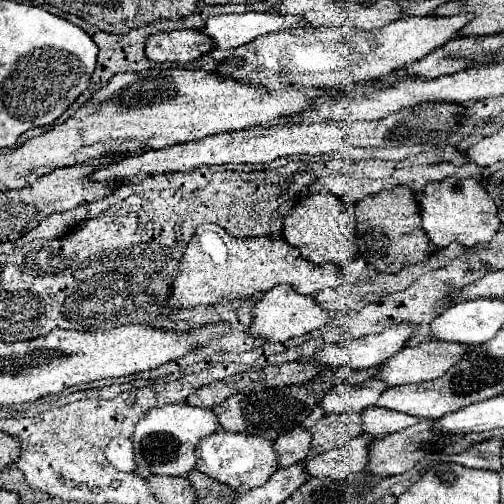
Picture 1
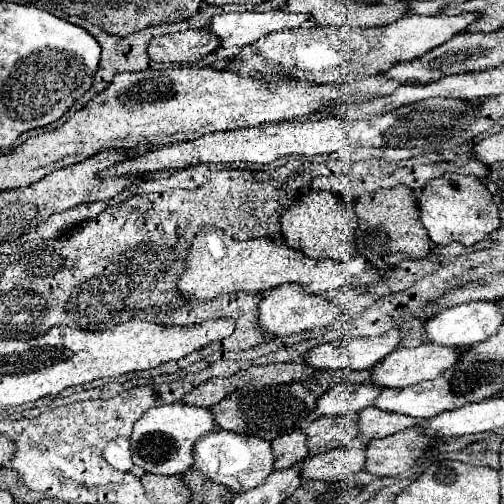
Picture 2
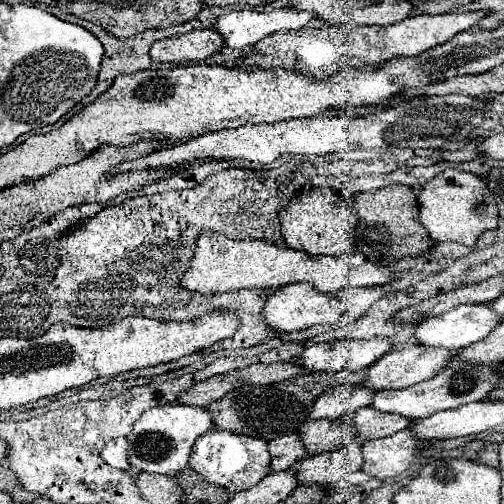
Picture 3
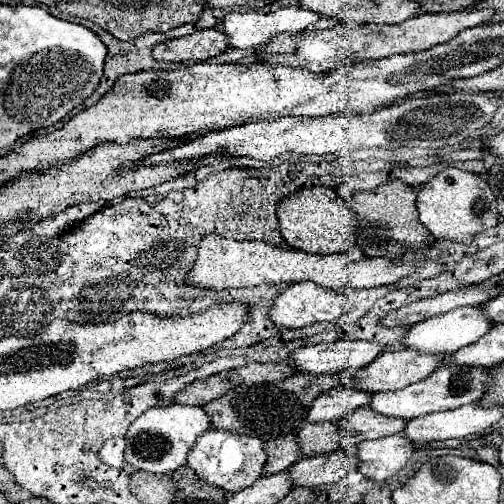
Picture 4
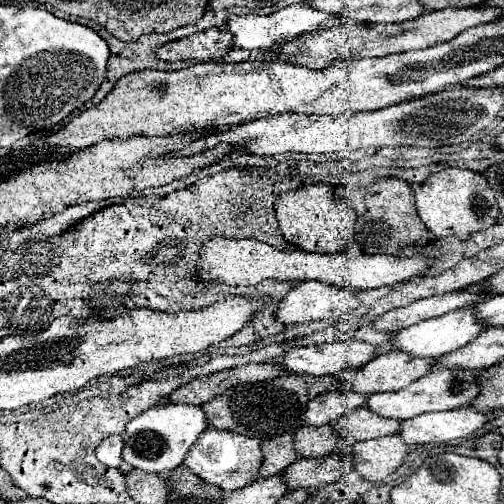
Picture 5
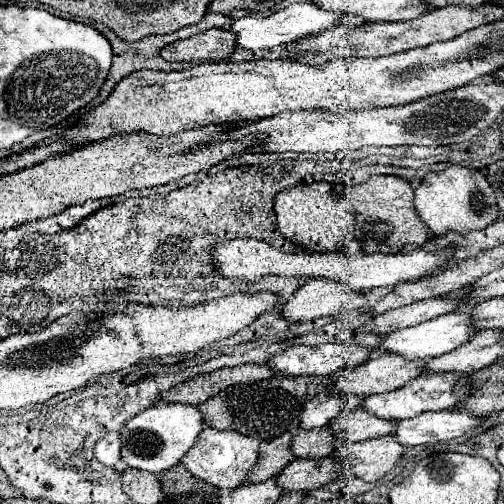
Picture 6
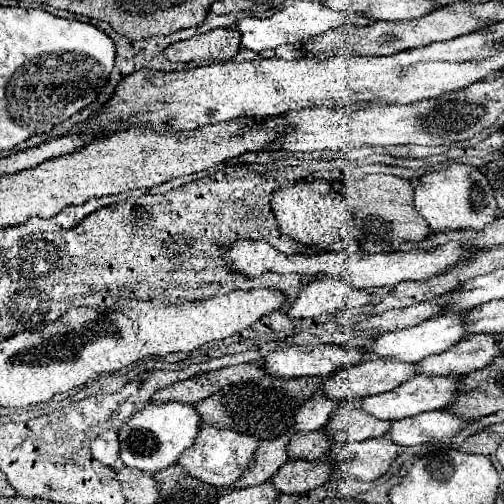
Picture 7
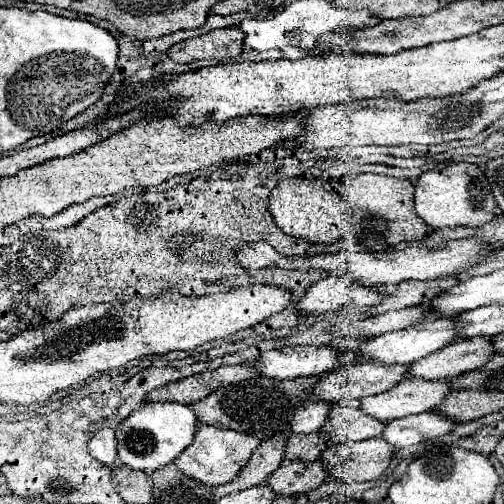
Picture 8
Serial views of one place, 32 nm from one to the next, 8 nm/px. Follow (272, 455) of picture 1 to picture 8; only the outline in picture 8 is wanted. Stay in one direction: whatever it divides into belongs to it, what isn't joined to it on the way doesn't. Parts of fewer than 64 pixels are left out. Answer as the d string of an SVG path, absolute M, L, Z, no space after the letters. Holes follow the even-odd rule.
M200 424L194 434L194 442L174 460L174 464L186 476L190 476L206 486L220 486L220 484L230 482L240 472L240 468L244 468L244 464L248 462L252 452L258 448L258 444L260 444L260 440L256 436Z

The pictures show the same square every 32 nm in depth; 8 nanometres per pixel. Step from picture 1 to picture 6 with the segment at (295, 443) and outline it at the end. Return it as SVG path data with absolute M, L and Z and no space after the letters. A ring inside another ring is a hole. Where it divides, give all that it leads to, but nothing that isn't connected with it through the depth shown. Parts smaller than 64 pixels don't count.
M282 434L274 440L264 440L260 444L258 454L260 454L258 462L252 468L252 472L248 472L248 480L242 482L242 486L266 482L268 478L276 476L294 458L290 452L290 434Z

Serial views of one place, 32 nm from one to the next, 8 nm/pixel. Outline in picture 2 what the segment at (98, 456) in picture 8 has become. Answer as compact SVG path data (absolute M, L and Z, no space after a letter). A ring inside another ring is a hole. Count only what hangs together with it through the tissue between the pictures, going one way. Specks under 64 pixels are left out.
M116 438L112 442L106 444L104 448L104 460L114 466L116 470L130 470L132 468L132 460L130 460L130 442L126 438Z

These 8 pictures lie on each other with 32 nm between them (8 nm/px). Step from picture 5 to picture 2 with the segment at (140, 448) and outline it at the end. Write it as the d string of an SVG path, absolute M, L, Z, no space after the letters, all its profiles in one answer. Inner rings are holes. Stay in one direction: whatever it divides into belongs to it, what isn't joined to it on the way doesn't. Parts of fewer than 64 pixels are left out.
M166 404L150 408L136 424L130 436L132 462L152 474L182 474L192 466L194 442L214 428L214 416L208 408L186 404Z

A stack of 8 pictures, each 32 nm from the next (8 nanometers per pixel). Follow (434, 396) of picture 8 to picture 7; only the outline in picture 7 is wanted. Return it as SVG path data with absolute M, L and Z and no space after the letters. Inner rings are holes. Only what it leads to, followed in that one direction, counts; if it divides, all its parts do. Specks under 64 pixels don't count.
M414 376L412 380L400 384L398 388L386 392L386 394L376 394L376 396L366 396L364 398L364 412L372 414L378 420L400 420L400 418L408 418L408 416L416 416L420 412L428 412L428 410L442 410L448 402L452 402L454 392L458 390L458 384L454 382L454 378L448 376L436 376L436 378L426 378L426 376Z

